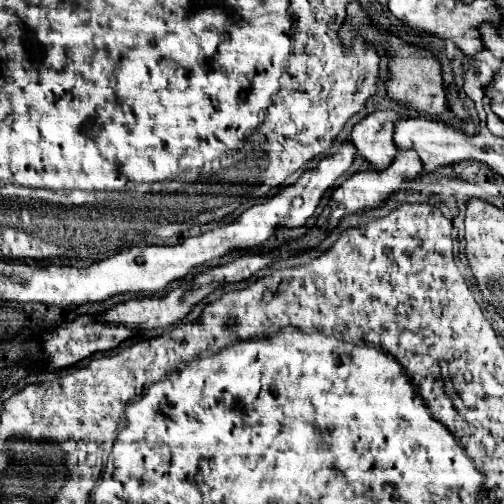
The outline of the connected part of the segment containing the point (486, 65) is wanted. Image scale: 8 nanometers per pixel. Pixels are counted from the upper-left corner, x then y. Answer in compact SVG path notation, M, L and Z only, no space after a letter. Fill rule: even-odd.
M484 50L472 58L472 62L464 74L464 90L476 102L478 112L482 112L484 88L492 82L494 74L498 72L500 66L502 66L502 62L498 58L494 58L488 50Z

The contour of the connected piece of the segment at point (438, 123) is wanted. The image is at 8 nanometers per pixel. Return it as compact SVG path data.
M428 118L398 120L396 130L394 130L394 140L396 140L398 150L416 150L422 158L422 164L424 164L426 172L434 172L440 166L468 162L472 158L470 138L462 130L450 126L442 120L428 120Z

